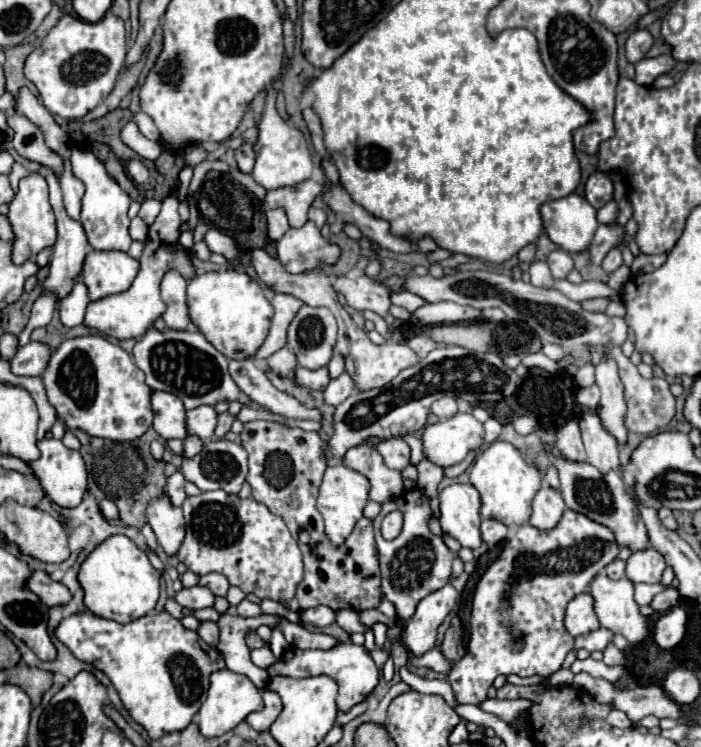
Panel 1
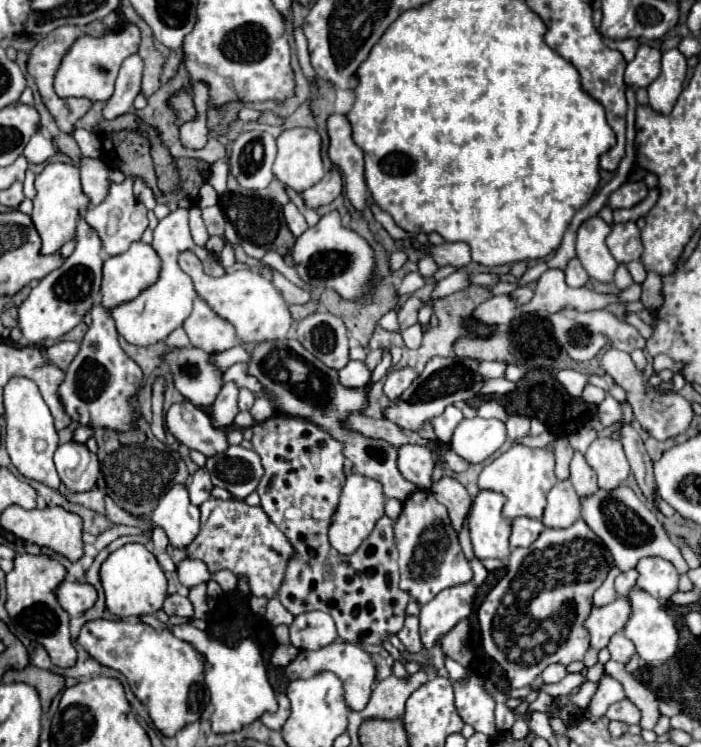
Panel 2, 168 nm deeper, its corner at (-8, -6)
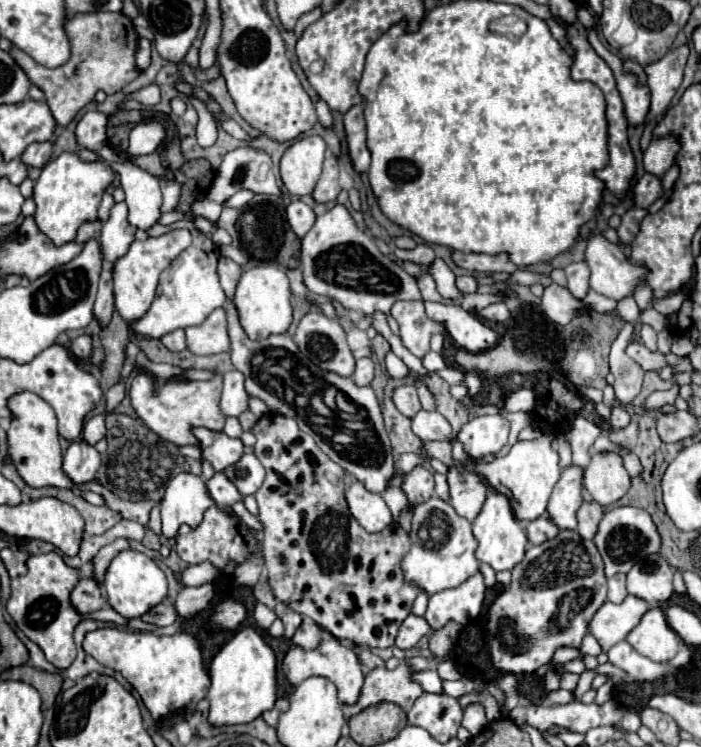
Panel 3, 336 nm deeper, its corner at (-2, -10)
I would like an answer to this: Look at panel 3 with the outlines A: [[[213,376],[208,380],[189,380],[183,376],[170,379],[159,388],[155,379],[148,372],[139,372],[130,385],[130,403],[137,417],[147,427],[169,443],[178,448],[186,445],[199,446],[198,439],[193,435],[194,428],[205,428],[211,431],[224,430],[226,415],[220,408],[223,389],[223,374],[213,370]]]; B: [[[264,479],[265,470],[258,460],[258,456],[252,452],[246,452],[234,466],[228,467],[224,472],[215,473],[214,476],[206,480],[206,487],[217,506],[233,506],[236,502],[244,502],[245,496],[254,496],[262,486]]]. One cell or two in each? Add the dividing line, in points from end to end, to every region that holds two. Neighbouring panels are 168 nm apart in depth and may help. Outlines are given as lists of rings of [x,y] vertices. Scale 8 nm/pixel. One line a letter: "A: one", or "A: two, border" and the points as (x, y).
A: one
B: two, border (223, 472), (233, 484), (244, 496)

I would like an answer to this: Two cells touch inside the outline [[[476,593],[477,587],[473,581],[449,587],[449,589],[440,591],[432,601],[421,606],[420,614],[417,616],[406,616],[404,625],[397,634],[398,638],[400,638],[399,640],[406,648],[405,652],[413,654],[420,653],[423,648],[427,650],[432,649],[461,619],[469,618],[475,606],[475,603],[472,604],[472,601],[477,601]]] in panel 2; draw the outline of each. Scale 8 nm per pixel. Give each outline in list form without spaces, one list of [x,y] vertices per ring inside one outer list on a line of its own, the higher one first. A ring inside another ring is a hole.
[[[473,581],[444,589],[421,606],[418,614],[423,648],[432,649],[461,619],[469,618],[477,601],[477,587]]]
[[[406,616],[404,625],[397,634],[399,640],[404,644],[406,653],[420,653],[423,649],[421,641],[418,616]]]

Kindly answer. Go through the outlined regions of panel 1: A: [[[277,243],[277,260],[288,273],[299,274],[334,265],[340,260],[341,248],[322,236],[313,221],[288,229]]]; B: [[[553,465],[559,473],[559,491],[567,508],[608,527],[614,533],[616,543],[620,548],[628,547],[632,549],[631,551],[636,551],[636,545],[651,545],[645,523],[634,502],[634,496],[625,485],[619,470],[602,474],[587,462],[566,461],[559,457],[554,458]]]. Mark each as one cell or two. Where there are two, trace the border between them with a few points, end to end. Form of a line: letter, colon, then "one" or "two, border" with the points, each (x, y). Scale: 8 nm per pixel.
A: one
B: one

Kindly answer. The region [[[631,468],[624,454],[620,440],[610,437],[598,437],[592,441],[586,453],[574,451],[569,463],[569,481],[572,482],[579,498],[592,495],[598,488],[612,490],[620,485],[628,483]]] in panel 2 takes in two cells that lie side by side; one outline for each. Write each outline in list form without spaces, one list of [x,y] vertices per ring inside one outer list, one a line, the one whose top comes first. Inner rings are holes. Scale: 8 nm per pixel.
[[[598,437],[584,455],[596,472],[598,488],[612,490],[628,483],[631,468],[620,440]]]
[[[574,451],[569,463],[569,481],[579,498],[592,495],[598,489],[596,472],[580,451]]]

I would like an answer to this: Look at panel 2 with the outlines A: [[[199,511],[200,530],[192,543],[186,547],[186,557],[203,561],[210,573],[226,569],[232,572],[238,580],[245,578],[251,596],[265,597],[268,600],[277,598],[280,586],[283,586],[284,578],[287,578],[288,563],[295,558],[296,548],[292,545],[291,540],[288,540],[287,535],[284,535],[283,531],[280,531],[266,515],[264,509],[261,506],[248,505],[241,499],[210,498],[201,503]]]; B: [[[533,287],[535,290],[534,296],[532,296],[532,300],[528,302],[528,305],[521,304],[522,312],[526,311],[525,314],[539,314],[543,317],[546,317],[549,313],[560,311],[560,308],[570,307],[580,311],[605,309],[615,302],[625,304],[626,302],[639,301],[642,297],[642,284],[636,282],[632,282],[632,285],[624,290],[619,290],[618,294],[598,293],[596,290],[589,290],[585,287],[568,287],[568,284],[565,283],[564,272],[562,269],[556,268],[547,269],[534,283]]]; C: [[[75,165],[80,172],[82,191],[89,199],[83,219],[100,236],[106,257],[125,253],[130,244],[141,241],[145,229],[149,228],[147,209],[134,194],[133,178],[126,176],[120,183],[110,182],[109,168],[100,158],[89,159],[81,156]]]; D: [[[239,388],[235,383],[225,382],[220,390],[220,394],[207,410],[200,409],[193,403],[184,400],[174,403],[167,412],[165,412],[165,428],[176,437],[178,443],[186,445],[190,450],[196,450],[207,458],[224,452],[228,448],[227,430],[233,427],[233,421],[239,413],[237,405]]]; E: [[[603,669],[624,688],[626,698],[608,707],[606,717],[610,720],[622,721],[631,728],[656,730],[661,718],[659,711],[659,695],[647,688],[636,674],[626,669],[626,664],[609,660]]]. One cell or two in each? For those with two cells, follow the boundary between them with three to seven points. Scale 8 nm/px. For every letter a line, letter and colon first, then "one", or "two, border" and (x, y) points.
A: one
B: one
C: two, border (111, 182), (100, 202), (95, 206), (87, 208)
D: two, border (207, 410), (211, 424), (217, 429), (226, 432)
E: two, border (626, 698), (640, 711), (639, 726)

